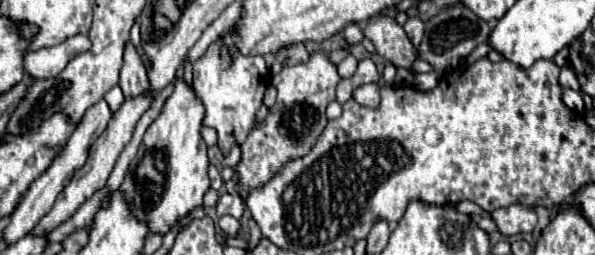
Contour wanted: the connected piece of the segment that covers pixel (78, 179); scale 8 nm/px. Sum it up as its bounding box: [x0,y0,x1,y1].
[32,98,152,234]

